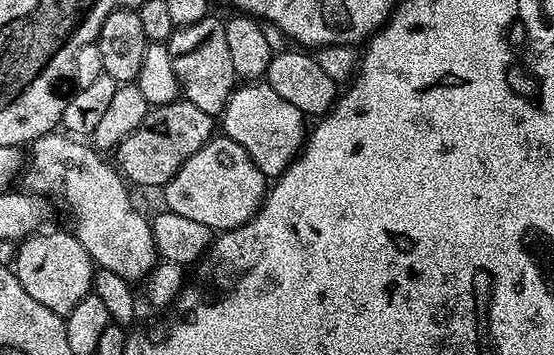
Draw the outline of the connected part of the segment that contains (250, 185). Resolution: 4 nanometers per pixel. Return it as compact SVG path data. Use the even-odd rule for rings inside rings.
M215 135L211 137L176 175L172 175L169 183L161 186L162 201L167 210L176 215L185 215L186 218L194 220L195 223L204 223L211 231L225 231L227 229L238 229L248 219L252 219L258 208L262 206L262 201L266 198L268 192L268 178L262 174L260 167L252 163L248 151L240 147L231 137L225 135Z

